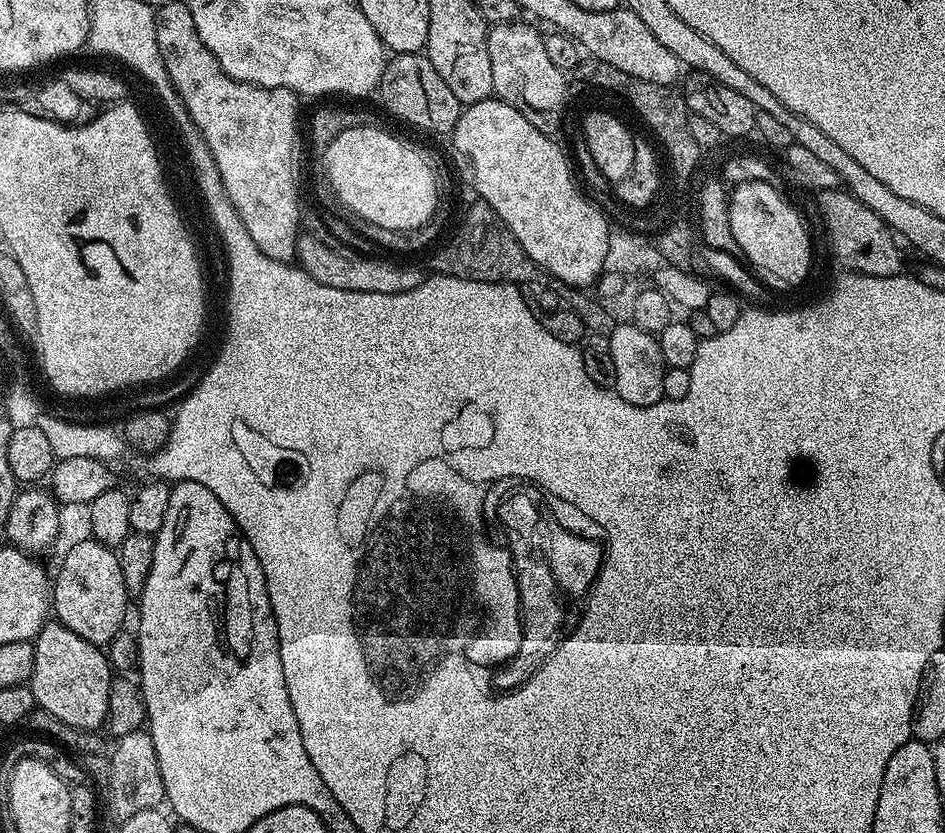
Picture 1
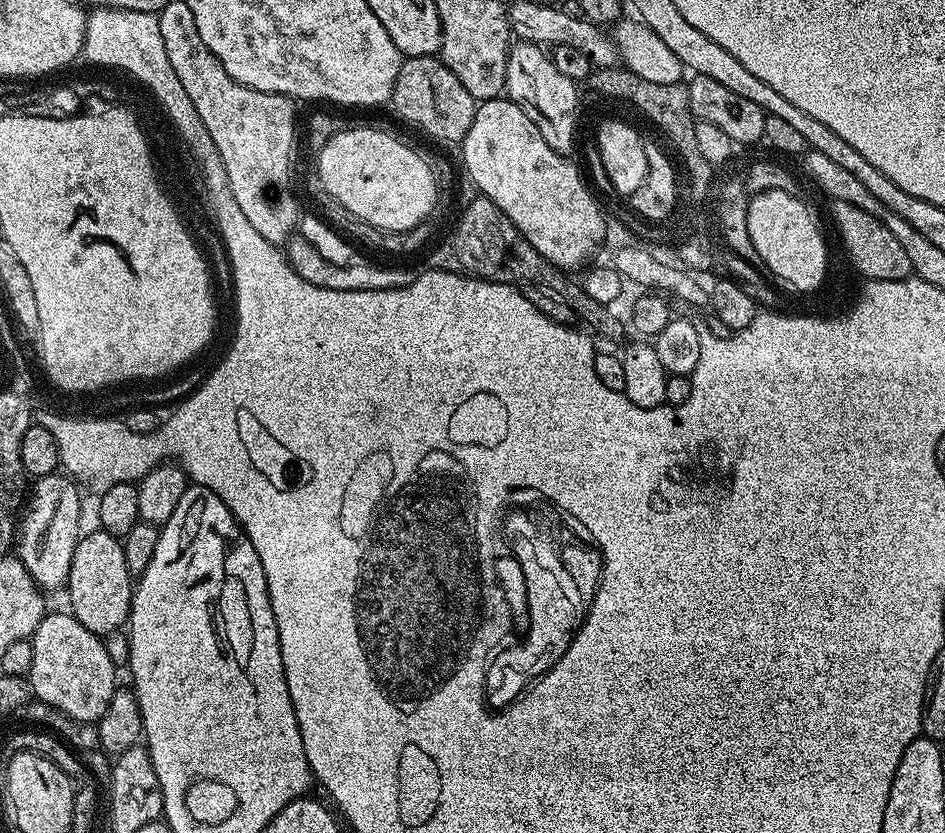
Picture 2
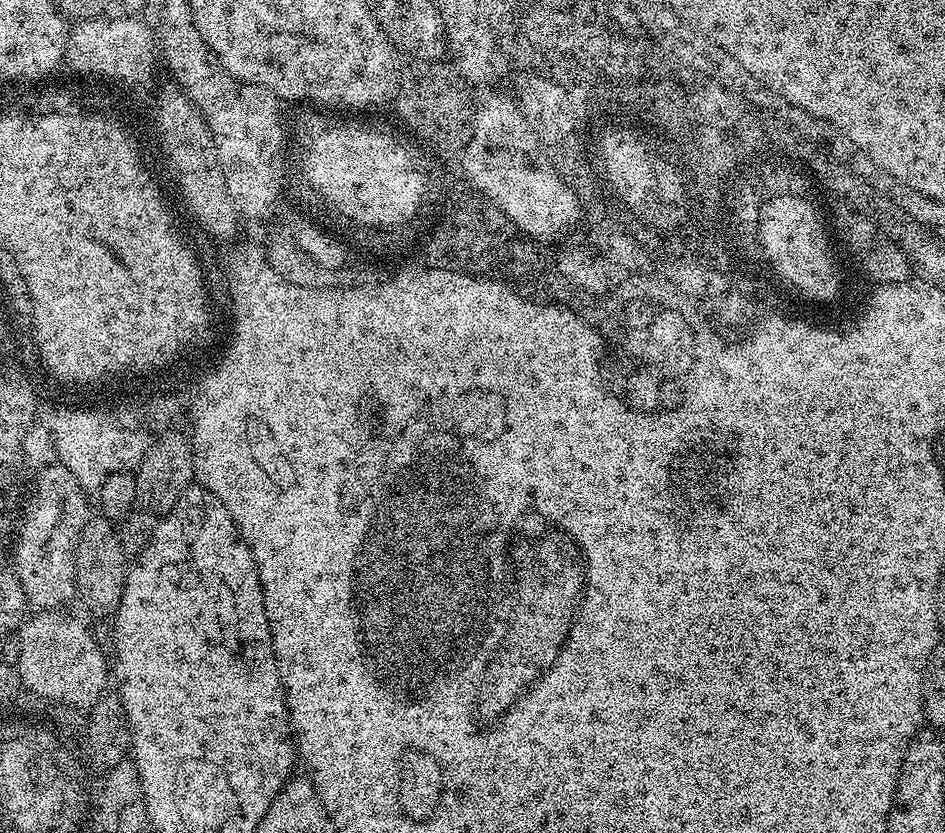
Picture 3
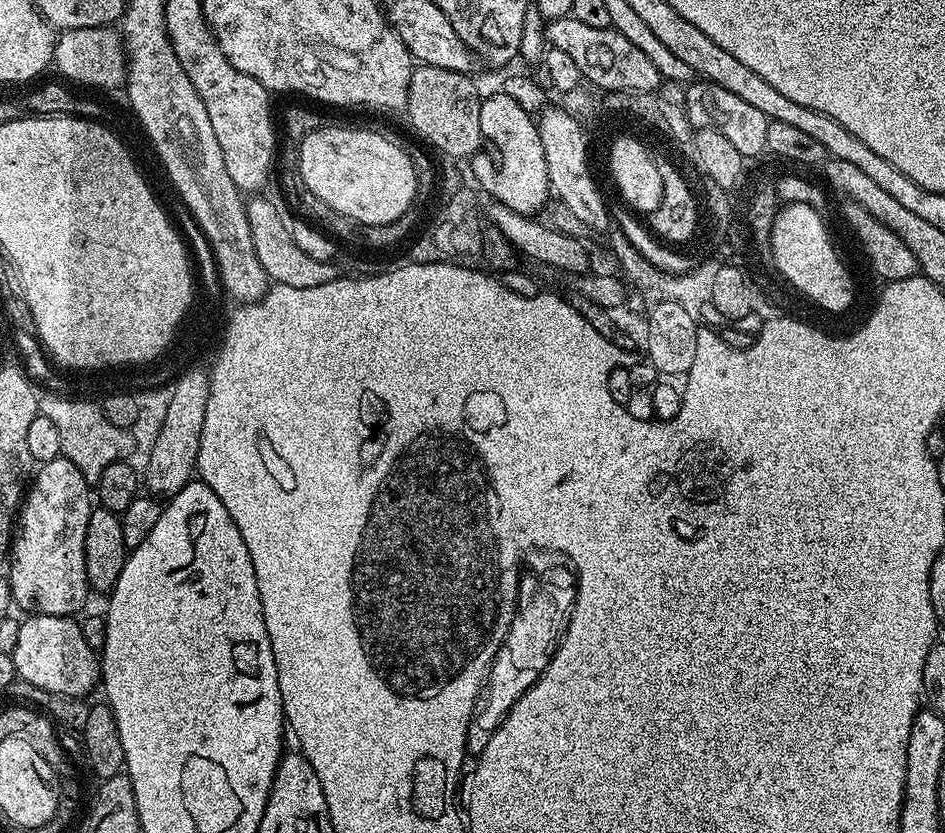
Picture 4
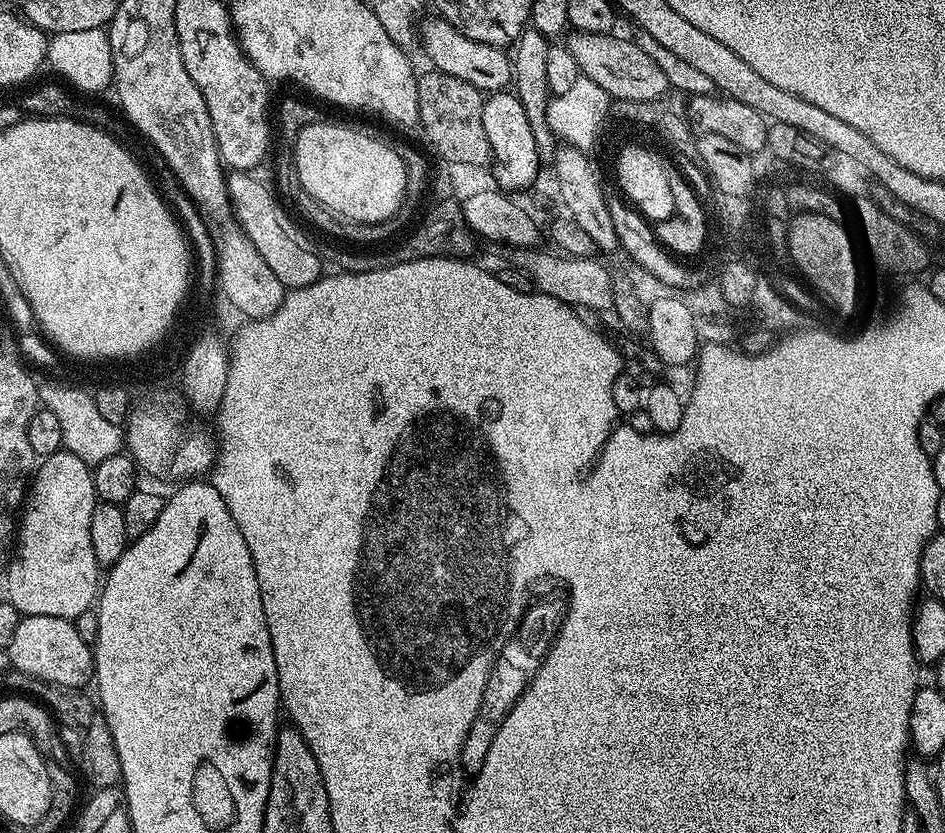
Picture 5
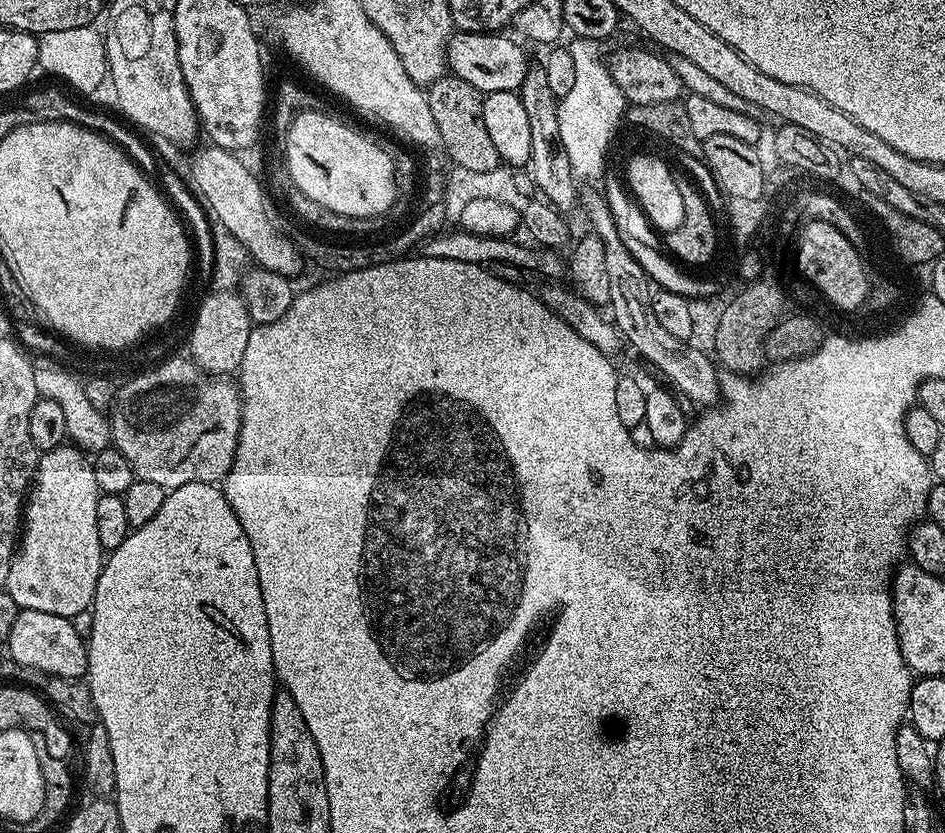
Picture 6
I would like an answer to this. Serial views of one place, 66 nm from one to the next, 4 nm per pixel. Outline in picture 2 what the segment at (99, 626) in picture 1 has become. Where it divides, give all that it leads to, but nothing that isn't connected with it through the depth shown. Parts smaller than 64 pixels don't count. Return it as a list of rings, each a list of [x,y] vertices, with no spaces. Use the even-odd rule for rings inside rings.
[[[85,531],[74,546],[66,585],[69,604],[67,607],[74,619],[86,626],[86,630],[104,638],[107,637],[107,632],[125,627],[128,612],[132,608],[134,577],[126,566],[123,543],[106,531],[95,531]]]

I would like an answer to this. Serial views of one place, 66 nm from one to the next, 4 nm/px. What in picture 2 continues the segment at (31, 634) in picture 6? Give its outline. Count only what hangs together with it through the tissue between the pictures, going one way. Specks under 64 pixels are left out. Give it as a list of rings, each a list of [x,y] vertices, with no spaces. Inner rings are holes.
[[[49,611],[42,618],[42,622],[38,622],[30,639],[32,653],[30,654],[30,670],[26,679],[33,697],[62,710],[75,720],[81,720],[87,724],[99,720],[106,710],[106,706],[110,706],[110,698],[118,687],[116,664],[112,661],[107,646],[104,645],[105,641],[101,637],[95,636],[90,630],[86,630],[86,626],[82,626],[82,622],[78,622],[67,611]]]

